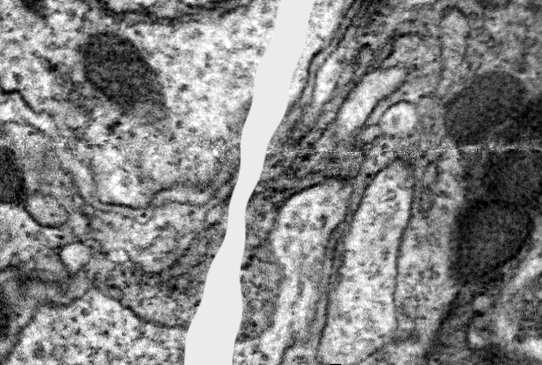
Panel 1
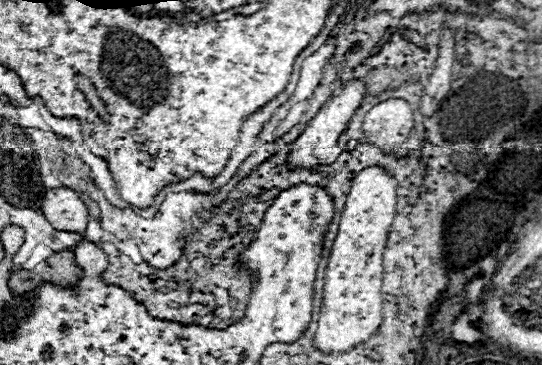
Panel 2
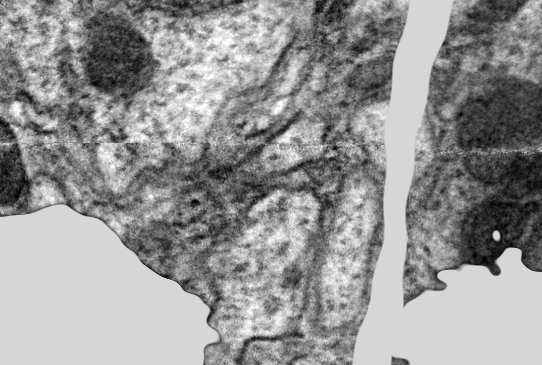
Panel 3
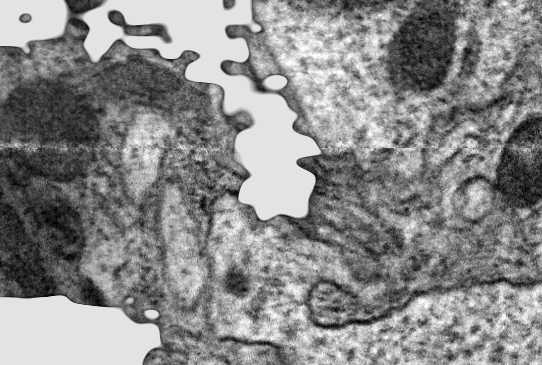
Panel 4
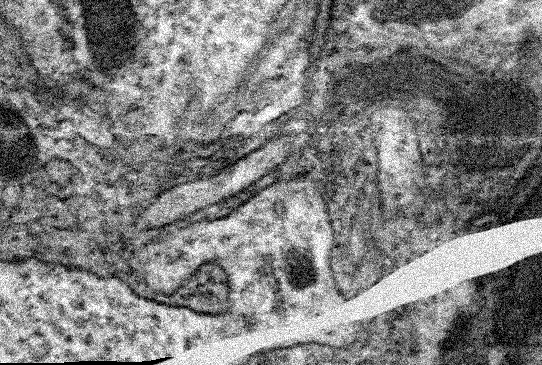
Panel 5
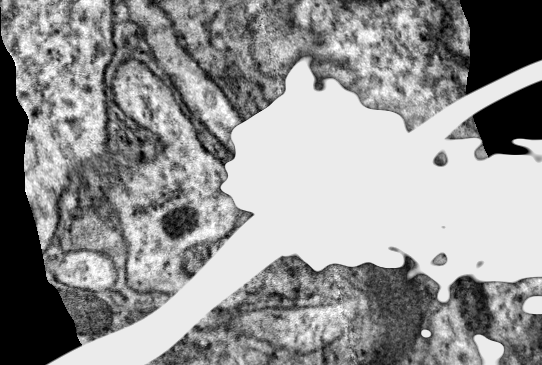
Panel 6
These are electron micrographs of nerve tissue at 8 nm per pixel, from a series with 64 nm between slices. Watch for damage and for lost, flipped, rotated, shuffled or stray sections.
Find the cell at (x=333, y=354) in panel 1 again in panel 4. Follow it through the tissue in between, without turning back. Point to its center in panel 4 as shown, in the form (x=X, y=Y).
(x=184, y=265)

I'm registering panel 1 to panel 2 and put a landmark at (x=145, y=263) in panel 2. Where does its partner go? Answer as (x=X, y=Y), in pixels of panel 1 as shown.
(x=132, y=260)

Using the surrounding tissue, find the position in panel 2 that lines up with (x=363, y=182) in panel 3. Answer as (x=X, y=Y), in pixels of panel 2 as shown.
(x=374, y=185)

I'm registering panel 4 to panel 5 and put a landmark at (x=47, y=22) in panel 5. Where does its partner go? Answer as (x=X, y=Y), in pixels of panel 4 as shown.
(x=491, y=34)

